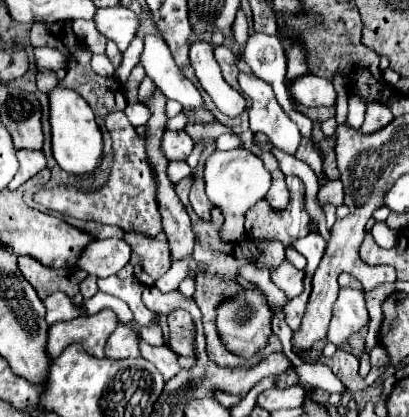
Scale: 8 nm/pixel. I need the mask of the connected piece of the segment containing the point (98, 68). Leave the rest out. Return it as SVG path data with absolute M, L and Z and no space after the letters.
M103 53L103 55L93 55L93 59L91 59L91 67L93 67L95 73L105 75L105 77L111 77L111 75L115 73L115 67L113 67L113 63L107 59L105 53Z

